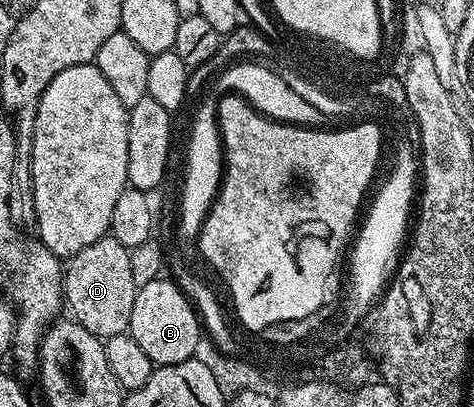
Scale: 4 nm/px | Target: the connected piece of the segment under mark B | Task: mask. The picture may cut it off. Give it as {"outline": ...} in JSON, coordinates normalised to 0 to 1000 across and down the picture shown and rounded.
{"outline":[[[338,678],[287,710],[272,818],[329,902],[382,894],[414,877],[420,816],[424,826],[422,776],[371,690]]]}

